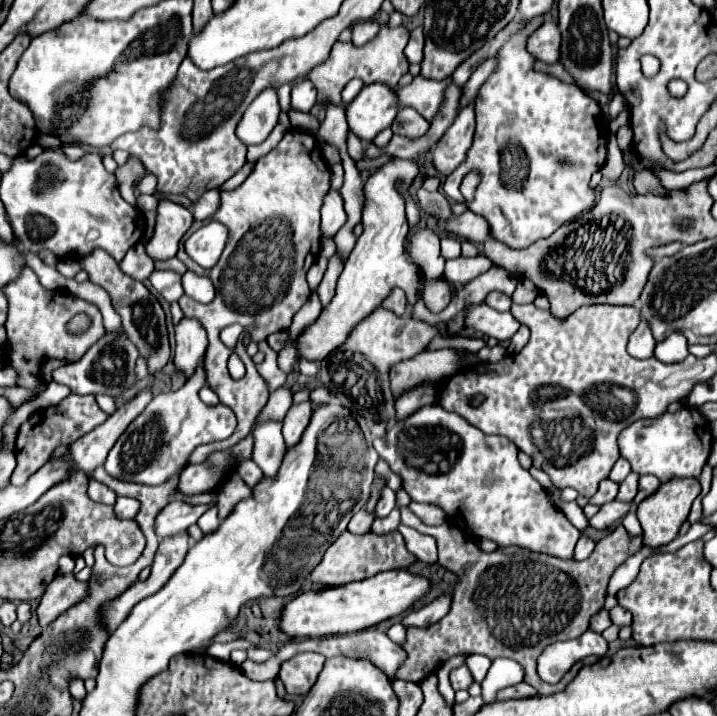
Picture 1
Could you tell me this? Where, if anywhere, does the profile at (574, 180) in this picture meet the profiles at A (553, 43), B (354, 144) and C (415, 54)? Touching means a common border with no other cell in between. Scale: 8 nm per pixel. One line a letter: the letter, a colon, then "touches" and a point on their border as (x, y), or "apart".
A: touches (528, 39)
B: apart
C: apart

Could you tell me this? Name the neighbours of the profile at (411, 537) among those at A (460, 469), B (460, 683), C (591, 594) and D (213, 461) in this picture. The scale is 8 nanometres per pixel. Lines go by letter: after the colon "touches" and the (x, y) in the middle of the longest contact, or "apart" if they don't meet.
A: apart
B: apart
C: touches (426, 535)
D: apart

